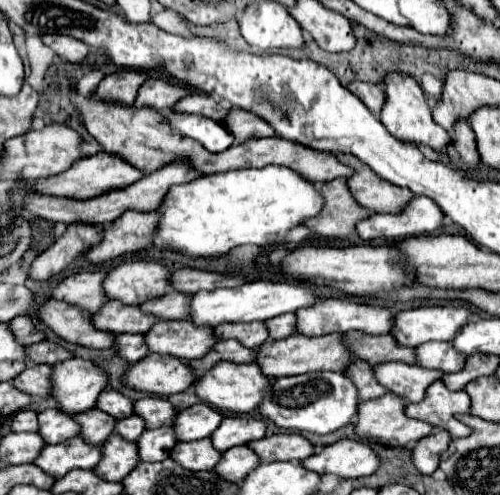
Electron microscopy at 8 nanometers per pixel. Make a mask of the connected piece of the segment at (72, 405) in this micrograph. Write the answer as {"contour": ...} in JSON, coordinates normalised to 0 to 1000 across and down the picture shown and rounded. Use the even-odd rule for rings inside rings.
{"contour":[[[138,723],[106,739],[106,804],[130,832],[162,836],[194,820],[198,796],[214,784],[218,764],[182,727]]]}

